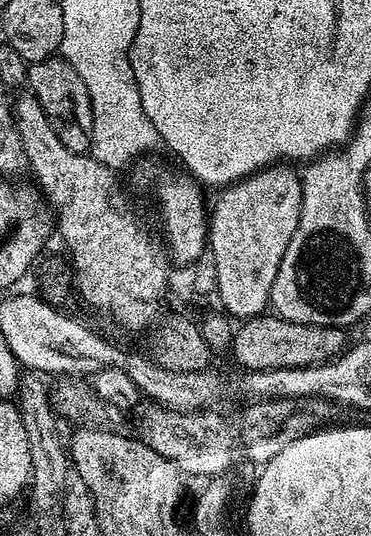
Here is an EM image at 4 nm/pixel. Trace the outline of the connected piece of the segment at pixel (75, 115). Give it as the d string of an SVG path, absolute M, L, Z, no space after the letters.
M54 57L38 63L28 64L28 90L43 105L43 113L47 113L47 121L51 121L51 129L59 136L59 141L71 153L85 155L93 145L93 106L87 93L87 85L71 69L66 59Z

